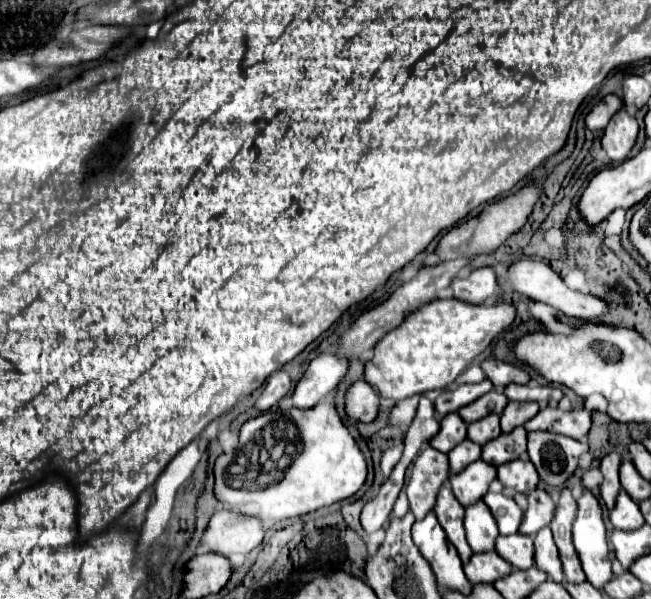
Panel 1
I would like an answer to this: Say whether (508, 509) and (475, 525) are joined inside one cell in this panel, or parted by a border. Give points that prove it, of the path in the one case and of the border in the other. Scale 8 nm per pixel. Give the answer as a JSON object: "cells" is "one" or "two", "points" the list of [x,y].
{"cells":"two","points":[[483,501],[496,519],[499,535]]}

